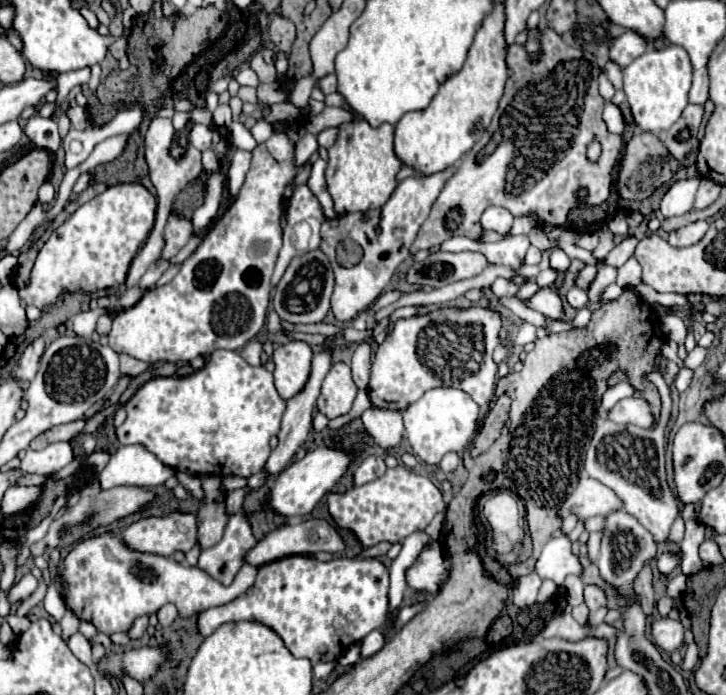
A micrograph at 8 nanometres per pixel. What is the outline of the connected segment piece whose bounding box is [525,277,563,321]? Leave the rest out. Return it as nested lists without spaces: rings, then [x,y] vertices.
[[[561,277],[553,283],[553,287],[543,287],[541,291],[537,291],[531,299],[525,301],[525,305],[543,313],[549,319],[561,321],[563,319],[563,307],[561,307],[561,297],[557,293],[559,285],[561,285]]]

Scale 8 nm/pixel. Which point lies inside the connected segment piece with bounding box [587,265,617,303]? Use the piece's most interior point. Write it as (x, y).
(607, 274)

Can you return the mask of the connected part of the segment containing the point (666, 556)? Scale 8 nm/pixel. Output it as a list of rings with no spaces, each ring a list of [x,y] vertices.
[[[659,553],[657,557],[657,569],[663,573],[663,575],[669,575],[677,565],[677,555],[675,553]]]

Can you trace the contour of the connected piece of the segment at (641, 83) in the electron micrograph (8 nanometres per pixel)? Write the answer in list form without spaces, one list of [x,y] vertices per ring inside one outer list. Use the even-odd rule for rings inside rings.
[[[667,45],[663,49],[647,49],[639,59],[623,69],[623,91],[627,95],[633,121],[641,131],[661,133],[667,131],[687,107],[687,95],[691,87],[691,61],[683,47]]]

